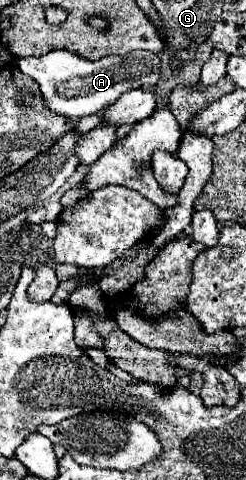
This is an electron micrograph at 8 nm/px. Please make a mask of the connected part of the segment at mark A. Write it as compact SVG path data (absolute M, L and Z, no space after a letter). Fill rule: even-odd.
M49 51L41 57L17 59L17 67L33 77L53 113L65 115L69 119L81 119L101 111L103 107L115 103L119 95L143 85L155 85L161 79L161 59L151 51L133 51L127 55L111 55L97 61L79 57L73 51Z

